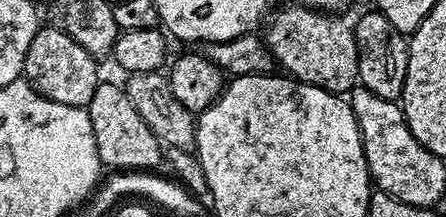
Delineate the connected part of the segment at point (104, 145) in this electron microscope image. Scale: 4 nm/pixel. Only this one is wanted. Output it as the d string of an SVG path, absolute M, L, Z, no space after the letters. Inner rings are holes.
M101 83L94 91L94 99L86 106L90 115L90 127L94 127L94 143L100 156L101 166L112 171L152 171L160 161L162 146L150 131L146 119L138 115L134 103L119 84Z

